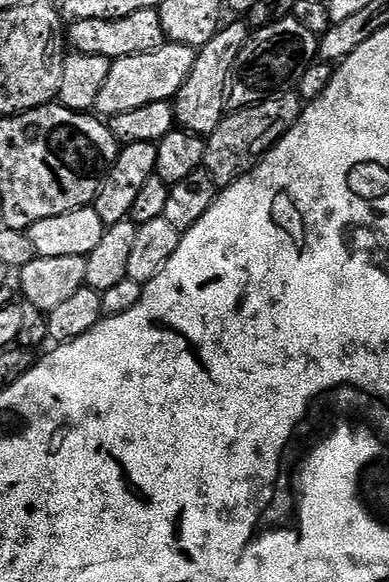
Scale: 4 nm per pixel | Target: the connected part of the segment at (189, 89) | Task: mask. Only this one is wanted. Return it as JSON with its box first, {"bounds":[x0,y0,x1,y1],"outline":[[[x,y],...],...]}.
{"bounds":[172,23,252,138],"outline":[[[223,23],[212,42],[197,49],[192,62],[192,74],[184,78],[184,86],[180,86],[172,101],[177,127],[187,128],[205,138],[212,134],[212,130],[216,130],[216,126],[220,126],[222,117],[228,111],[228,89],[234,63],[252,35],[251,29],[245,23],[242,24]]]}

